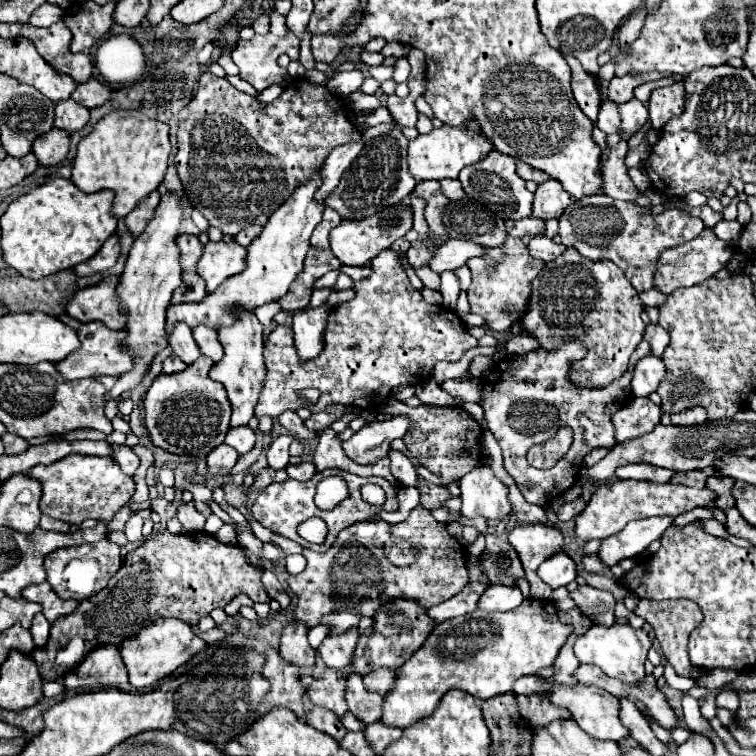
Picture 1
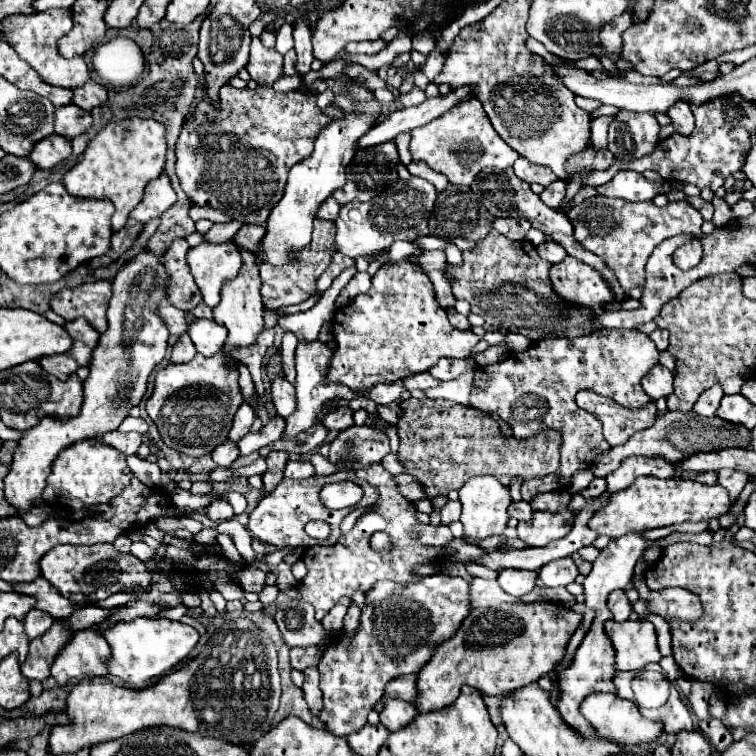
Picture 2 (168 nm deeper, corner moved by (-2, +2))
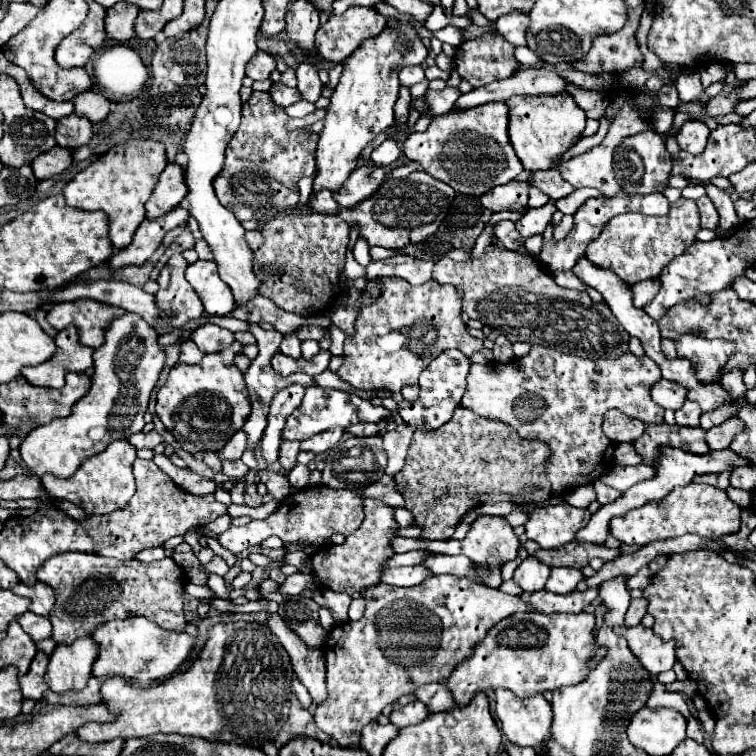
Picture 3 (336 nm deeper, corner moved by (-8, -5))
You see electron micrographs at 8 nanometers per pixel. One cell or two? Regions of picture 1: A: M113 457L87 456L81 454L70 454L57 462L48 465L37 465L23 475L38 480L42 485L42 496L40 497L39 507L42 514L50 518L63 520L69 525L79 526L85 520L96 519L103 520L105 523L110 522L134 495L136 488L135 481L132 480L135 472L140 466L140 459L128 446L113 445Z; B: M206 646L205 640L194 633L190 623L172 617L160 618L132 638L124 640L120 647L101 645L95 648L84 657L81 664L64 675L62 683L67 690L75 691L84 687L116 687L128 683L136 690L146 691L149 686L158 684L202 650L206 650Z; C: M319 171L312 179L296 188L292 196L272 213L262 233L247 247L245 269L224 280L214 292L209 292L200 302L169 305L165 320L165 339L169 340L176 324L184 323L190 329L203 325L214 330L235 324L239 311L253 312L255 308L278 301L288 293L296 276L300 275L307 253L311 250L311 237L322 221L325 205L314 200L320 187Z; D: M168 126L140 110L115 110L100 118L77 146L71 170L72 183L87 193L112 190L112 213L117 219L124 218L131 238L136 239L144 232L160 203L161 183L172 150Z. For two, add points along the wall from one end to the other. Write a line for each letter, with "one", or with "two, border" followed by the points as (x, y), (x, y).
A: two, border (113, 456), (117, 465), (126, 474), (132, 476)
B: two, border (119, 647), (119, 653), (127, 670), (129, 682)
C: one
D: two, border (159, 189), (154, 189), (124, 218)

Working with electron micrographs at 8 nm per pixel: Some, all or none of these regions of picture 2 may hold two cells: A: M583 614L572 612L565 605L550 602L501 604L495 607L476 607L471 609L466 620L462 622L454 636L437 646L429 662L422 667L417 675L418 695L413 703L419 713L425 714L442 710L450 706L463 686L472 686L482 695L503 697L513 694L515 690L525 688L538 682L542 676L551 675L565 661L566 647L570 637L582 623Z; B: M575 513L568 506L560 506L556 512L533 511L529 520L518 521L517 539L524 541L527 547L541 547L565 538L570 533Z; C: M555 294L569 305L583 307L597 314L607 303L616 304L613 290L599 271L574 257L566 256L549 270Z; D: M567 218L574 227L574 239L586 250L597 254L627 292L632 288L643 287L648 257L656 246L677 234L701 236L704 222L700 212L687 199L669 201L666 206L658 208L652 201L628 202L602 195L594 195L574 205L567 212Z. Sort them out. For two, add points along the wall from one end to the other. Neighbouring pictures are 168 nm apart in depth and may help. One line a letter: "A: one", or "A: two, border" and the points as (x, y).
A: one
B: one
C: one
D: one

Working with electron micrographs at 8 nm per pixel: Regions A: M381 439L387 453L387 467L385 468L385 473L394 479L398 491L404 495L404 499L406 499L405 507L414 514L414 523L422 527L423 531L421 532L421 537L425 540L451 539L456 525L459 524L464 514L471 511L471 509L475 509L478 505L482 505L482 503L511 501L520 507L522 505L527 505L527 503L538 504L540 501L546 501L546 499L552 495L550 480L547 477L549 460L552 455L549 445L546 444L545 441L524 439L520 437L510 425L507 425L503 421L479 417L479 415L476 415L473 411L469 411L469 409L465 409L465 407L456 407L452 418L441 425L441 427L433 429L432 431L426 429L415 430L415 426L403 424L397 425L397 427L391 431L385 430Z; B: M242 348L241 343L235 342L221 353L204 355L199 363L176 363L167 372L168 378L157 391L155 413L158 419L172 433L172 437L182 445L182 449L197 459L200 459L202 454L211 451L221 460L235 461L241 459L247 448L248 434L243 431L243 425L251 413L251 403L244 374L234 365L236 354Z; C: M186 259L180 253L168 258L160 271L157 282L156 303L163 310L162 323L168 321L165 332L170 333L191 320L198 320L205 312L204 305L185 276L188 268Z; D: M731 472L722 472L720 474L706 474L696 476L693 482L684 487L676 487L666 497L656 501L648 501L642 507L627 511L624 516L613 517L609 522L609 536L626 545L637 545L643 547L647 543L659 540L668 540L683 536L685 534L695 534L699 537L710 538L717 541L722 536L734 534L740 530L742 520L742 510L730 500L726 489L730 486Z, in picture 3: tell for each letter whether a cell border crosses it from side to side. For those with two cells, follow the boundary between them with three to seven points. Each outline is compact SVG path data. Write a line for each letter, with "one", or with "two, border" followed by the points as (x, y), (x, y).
A: two, border (414, 429), (403, 466), (392, 477)
B: two, border (242, 429), (240, 428), (216, 453)
C: one
D: two, border (694, 481), (697, 483), (707, 483), (725, 490)

